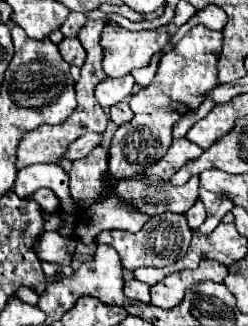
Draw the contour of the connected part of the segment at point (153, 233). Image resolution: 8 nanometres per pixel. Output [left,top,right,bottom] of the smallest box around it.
[96,213,192,271]

